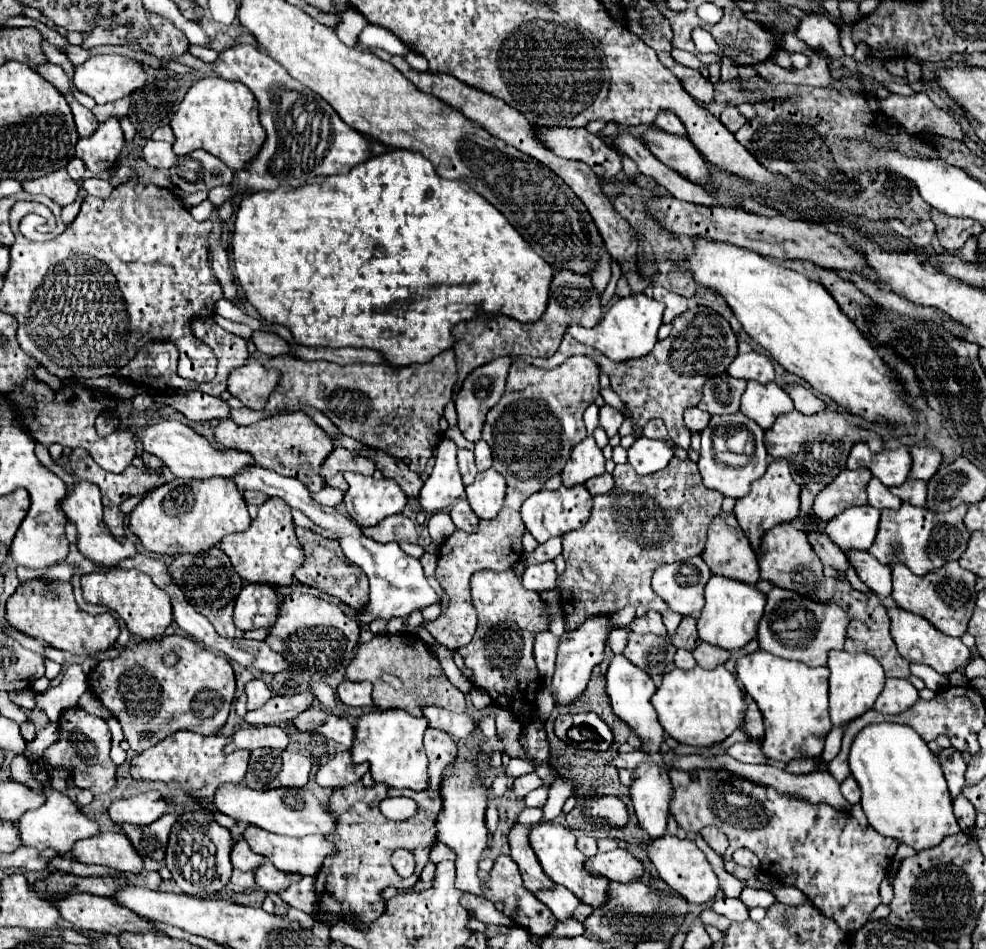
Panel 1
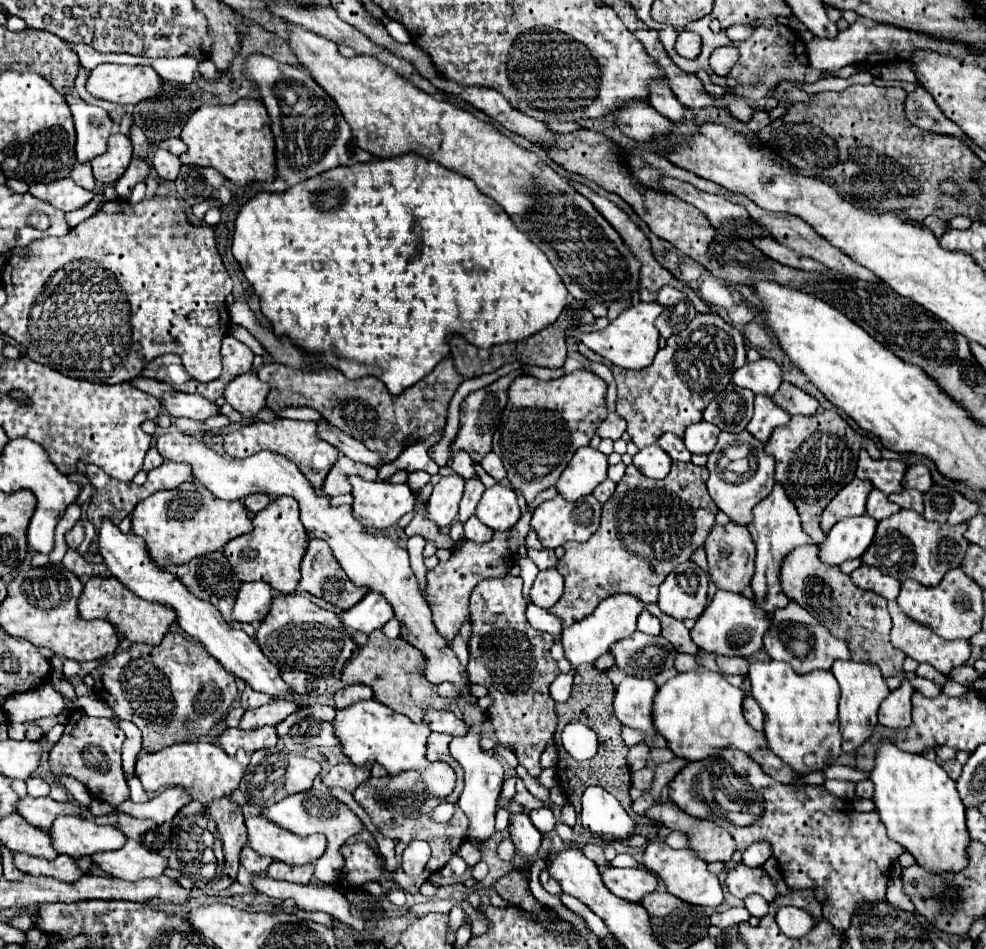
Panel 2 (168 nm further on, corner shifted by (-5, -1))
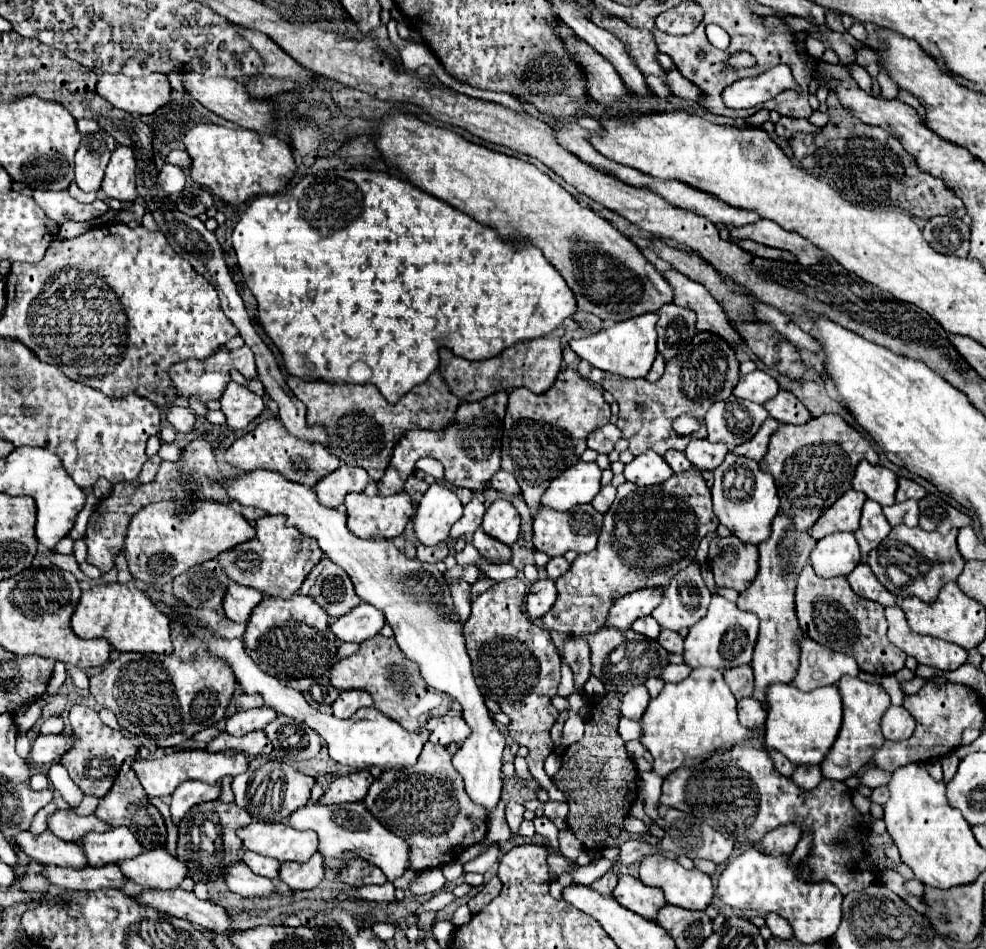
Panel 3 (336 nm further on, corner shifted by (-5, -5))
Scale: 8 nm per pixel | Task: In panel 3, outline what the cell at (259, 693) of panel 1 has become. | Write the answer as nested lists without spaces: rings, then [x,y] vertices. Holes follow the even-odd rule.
[[[241,694],[235,698],[235,706],[237,710],[251,710],[251,708],[259,708],[265,706],[261,694]]]

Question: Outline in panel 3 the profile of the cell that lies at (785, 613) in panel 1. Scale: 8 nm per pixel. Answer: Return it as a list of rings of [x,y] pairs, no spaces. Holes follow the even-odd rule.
[[[807,636],[801,640],[801,666],[793,680],[799,690],[809,692],[817,686],[835,686],[843,674],[859,674],[857,662],[851,656],[819,646]]]

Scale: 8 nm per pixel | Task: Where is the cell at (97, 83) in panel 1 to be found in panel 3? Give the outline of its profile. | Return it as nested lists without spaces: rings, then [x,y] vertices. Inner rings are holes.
[[[101,74],[97,94],[113,106],[135,112],[153,114],[171,98],[171,84],[165,74],[149,74],[143,78],[127,78],[123,74]]]

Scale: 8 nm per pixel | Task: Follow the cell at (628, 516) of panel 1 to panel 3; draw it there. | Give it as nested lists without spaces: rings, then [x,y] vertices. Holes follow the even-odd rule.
[[[695,468],[681,474],[673,474],[667,482],[659,486],[639,488],[631,482],[621,484],[617,488],[617,498],[613,506],[605,514],[597,548],[589,554],[579,554],[577,560],[571,564],[569,572],[565,572],[561,578],[555,580],[559,598],[553,604],[553,608],[543,616],[543,626],[547,630],[577,634],[577,636],[597,632],[599,628],[605,626],[607,612],[617,598],[641,588],[669,586],[671,578],[695,560],[695,552],[699,548],[701,538],[709,532],[715,532],[717,526],[719,520],[711,508],[711,492],[701,472]]]

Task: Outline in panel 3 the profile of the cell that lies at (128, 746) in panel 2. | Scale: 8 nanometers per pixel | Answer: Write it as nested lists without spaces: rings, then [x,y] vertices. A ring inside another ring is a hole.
[[[131,758],[123,762],[119,774],[117,774],[117,782],[113,782],[113,790],[109,790],[109,794],[105,794],[105,798],[99,800],[99,806],[95,810],[95,816],[105,820],[109,826],[117,828],[117,826],[127,826],[129,830],[133,830],[135,838],[149,850],[149,848],[163,848],[165,840],[167,840],[167,828],[163,822],[163,816],[159,814],[159,810],[149,802],[149,796],[145,794],[143,786],[139,784],[135,772],[131,770]]]

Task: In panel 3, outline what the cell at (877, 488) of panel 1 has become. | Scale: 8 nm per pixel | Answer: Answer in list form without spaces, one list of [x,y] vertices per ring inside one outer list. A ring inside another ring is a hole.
[[[867,500],[861,514],[861,526],[855,532],[855,538],[861,548],[861,560],[865,562],[867,554],[889,534],[891,526],[881,512],[881,506],[873,500]]]

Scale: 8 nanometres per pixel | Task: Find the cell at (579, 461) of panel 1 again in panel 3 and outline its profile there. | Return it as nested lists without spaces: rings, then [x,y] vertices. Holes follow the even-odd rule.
[[[579,460],[575,466],[567,468],[555,482],[545,490],[541,504],[557,512],[565,512],[577,504],[591,502],[601,490],[601,470],[595,462]]]

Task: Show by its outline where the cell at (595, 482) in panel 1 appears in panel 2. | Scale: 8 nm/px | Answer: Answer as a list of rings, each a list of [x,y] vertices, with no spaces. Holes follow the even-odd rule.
[[[603,480],[595,490],[593,490],[593,496],[601,502],[601,504],[605,504],[609,498],[611,498],[611,494],[615,492],[615,482],[613,480]]]

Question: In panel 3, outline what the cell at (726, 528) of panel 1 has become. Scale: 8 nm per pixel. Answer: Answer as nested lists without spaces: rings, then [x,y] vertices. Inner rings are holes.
[[[715,536],[709,546],[709,566],[715,574],[715,584],[743,592],[759,570],[757,546],[741,542],[737,536]]]

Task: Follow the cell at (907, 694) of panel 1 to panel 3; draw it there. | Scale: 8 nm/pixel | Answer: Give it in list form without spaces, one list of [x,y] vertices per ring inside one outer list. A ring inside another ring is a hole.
[[[891,706],[881,720],[881,728],[887,740],[907,740],[915,730],[915,720],[903,706]]]

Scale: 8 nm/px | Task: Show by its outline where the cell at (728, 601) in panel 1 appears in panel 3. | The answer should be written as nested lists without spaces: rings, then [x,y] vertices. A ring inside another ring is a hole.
[[[715,594],[711,598],[705,618],[701,618],[693,628],[689,628],[689,634],[685,638],[683,662],[691,668],[709,666],[717,670],[751,664],[753,648],[757,642],[757,632],[759,632],[759,618],[755,614],[739,610],[737,604]]]

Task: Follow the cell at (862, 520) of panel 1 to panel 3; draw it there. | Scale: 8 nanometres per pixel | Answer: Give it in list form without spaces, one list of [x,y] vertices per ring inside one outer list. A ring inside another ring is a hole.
[[[835,532],[821,538],[811,552],[811,566],[823,578],[847,576],[861,562],[853,532]]]

